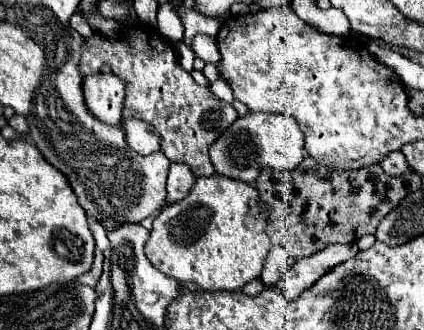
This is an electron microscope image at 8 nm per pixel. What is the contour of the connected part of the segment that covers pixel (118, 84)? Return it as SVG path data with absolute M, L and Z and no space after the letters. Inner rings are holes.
M114 73L84 77L84 99L94 117L110 125L120 123L124 109L124 81Z

